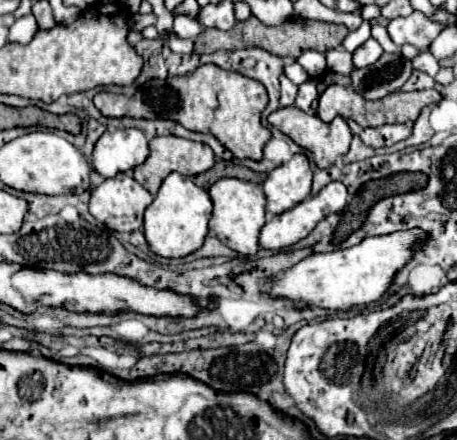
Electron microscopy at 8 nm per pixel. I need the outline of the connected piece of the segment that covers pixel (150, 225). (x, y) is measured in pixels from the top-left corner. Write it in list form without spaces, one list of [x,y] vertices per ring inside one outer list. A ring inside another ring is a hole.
[[[171,173],[145,211],[145,239],[149,249],[159,257],[187,257],[189,253],[197,251],[207,237],[211,209],[211,197],[203,187],[197,187],[191,177]]]

